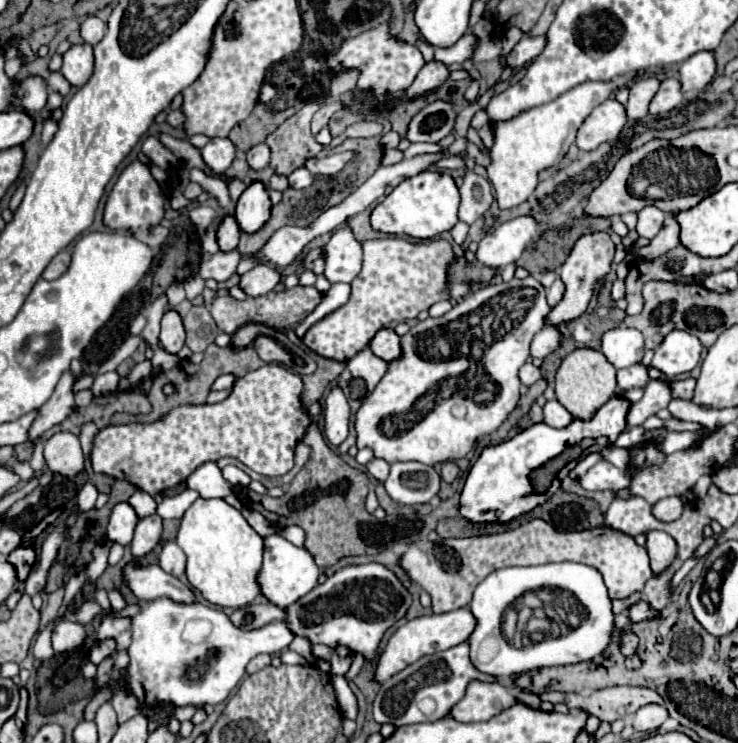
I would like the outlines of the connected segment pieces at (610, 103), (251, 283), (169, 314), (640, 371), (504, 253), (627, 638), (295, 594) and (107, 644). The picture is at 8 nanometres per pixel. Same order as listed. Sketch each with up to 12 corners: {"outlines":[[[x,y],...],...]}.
{"outlines":[[[618,100],[596,106],[580,126],[582,152],[616,140],[628,118]],[[258,264],[240,280],[248,296],[264,296],[280,282],[280,274]],[[176,310],[164,312],[160,342],[178,354],[184,326]],[[644,364],[618,370],[618,390],[646,388],[650,382]],[[532,216],[500,224],[478,242],[476,262],[504,268],[534,240]],[[632,632],[622,634],[622,654],[632,656],[638,638]],[[264,538],[262,594],[280,608],[318,584],[306,548]],[[114,639],[95,644],[89,660],[98,665],[104,658],[116,652]]]}

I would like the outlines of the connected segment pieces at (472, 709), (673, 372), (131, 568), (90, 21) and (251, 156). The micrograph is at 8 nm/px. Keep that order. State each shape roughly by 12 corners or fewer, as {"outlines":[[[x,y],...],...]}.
{"outlines":[[[478,682],[452,716],[482,722],[516,704],[516,696],[498,682]],[[672,330],[656,348],[652,366],[674,378],[690,372],[702,342]],[[160,566],[124,568],[136,598],[142,602],[170,598],[196,602],[194,592]],[[88,16],[80,26],[90,46],[104,38],[106,22]],[[266,142],[248,150],[250,168],[260,170],[270,162]]]}

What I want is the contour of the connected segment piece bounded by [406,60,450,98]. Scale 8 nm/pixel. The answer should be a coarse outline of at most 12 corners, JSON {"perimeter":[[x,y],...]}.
{"perimeter":[[426,62],[414,84],[408,98],[436,90],[450,76],[446,64]]}

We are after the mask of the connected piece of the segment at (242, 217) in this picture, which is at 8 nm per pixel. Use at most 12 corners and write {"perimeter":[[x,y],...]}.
{"perimeter":[[252,182],[236,204],[244,232],[260,230],[270,218],[270,196]]}

